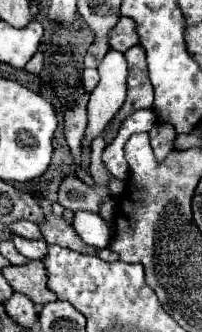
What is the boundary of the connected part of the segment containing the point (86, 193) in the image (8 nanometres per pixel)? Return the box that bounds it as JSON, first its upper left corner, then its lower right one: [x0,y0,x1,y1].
[58,134,110,212]

